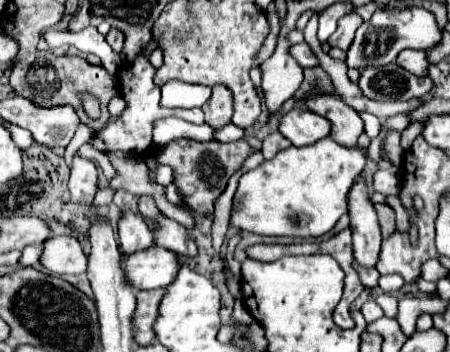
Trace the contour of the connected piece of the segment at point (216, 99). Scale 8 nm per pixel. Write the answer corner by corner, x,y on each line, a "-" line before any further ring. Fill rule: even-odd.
214,86
212,98
202,106
206,114
206,124
214,130
222,128
232,118
232,94
226,86

